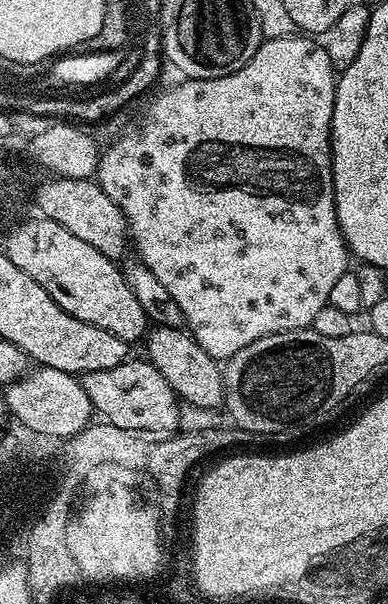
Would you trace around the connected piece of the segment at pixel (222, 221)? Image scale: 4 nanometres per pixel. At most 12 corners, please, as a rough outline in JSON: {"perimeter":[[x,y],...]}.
{"perimeter":[[314,37],[186,77],[96,181],[200,349],[351,266]]}

